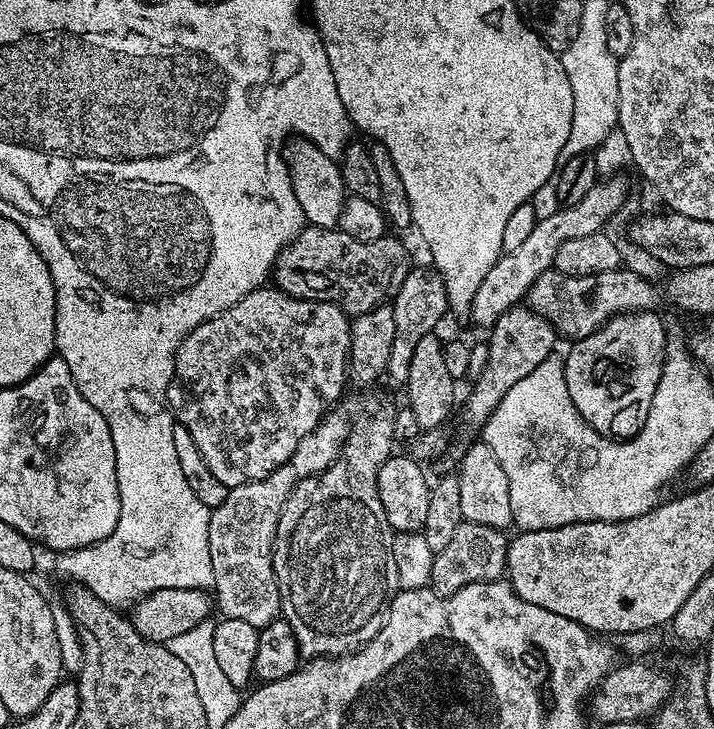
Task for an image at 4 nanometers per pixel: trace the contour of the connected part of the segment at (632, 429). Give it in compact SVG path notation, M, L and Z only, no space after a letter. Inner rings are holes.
M651 311L615 316L594 334L575 341L568 356L563 357L566 390L570 390L570 399L574 401L578 414L582 414L584 421L598 434L614 440L631 440L646 422L646 414L650 410L650 402L654 402L654 390L662 374L668 337L668 330L656 315Z

